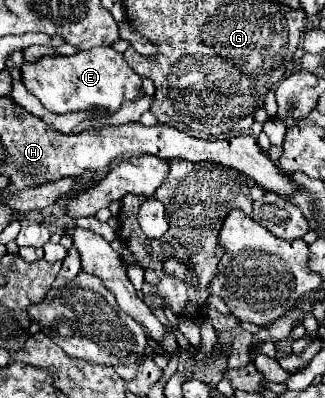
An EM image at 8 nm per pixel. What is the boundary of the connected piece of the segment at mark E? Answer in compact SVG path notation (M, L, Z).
M93 47L69 57L47 55L35 63L23 63L21 73L27 91L33 93L41 105L53 113L93 109L115 113L123 101L135 101L141 97L143 79L127 65L123 53L117 53L113 47Z

